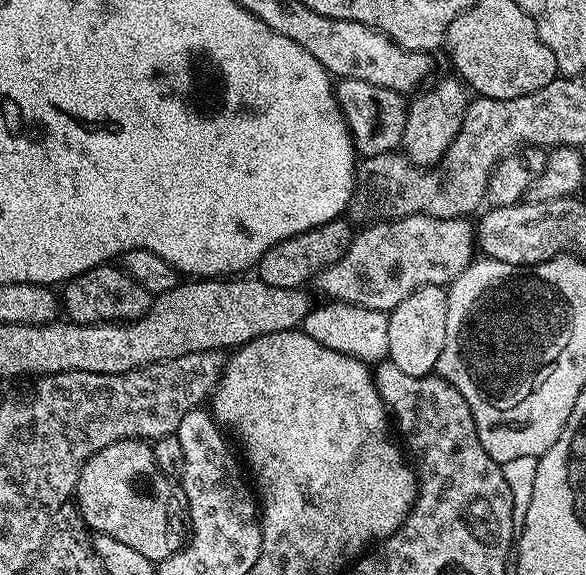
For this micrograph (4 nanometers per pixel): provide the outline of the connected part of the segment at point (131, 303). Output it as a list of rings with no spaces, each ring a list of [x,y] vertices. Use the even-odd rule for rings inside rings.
[[[105,265],[90,269],[63,284],[62,311],[74,323],[118,323],[142,318],[152,307],[153,298],[119,266]]]

